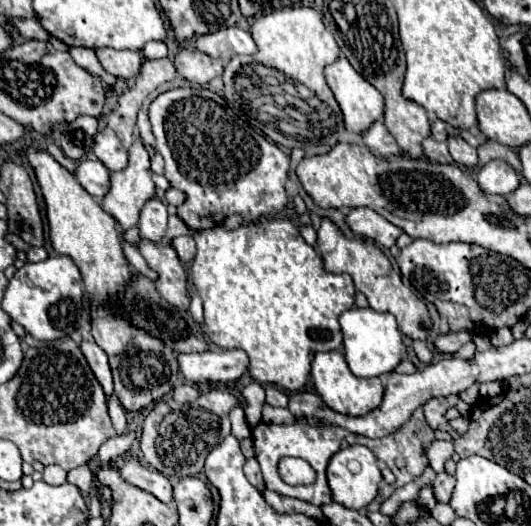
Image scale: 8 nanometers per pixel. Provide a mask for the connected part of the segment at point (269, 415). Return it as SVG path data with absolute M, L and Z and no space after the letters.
M264 403L262 421L264 423L294 423L294 415L288 409L280 409L280 407L272 407Z

